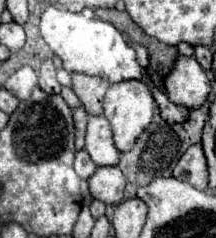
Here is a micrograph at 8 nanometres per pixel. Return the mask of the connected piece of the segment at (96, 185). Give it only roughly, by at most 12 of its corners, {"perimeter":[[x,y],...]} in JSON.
{"perimeter":[[103,166],[89,178],[95,200],[119,204],[125,176],[117,166]]}

